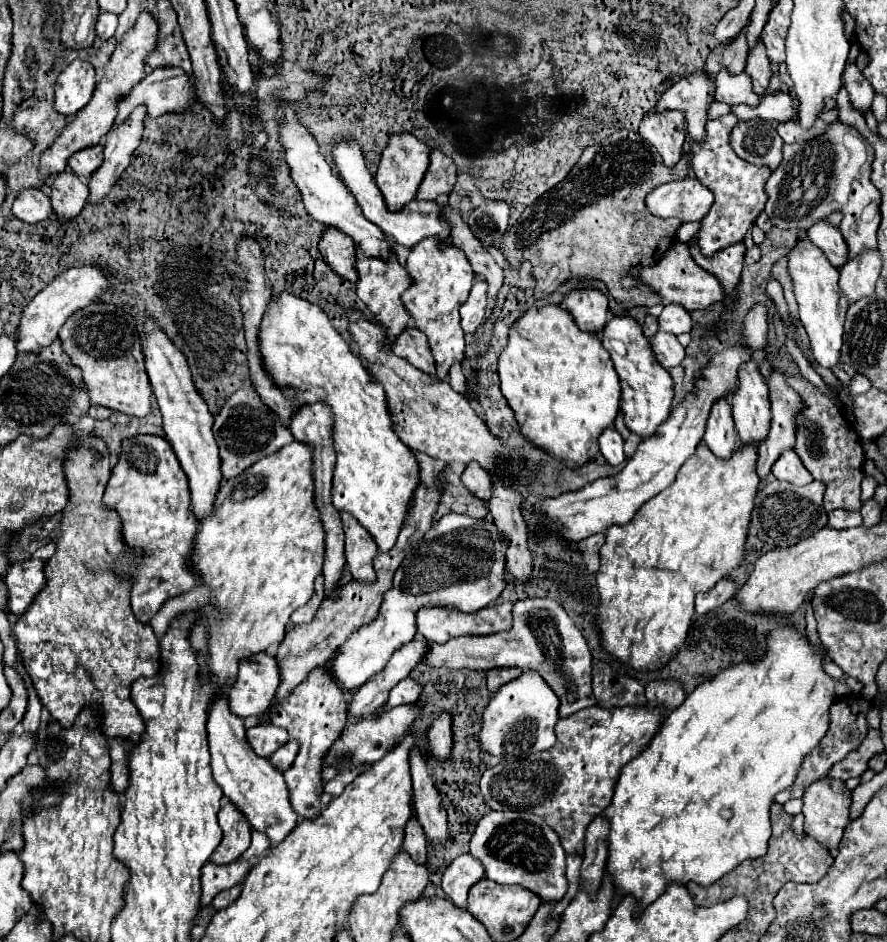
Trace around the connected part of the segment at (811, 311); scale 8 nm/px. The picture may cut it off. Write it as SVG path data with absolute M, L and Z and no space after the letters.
M801 231L797 245L789 253L789 275L793 277L793 291L799 303L799 319L809 335L815 359L821 367L833 369L841 365L841 345L843 345L843 321L847 313L847 299L841 297L837 275L839 271L825 259L821 249L817 249L809 239L807 233Z

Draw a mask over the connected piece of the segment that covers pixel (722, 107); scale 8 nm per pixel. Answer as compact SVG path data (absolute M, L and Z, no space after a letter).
M715 101L713 105L711 105L708 114L707 120L718 119L724 115L727 115L731 112L731 106L725 103L720 103Z

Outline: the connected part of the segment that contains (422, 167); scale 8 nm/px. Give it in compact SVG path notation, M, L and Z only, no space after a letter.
M395 133L389 137L389 143L381 153L379 169L375 175L375 183L381 189L389 211L399 211L405 203L415 199L415 193L423 181L427 167L429 167L429 147L425 143L421 143L415 135Z

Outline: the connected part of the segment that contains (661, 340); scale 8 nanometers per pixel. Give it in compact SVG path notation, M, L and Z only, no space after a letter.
M659 331L659 333L655 333L649 341L651 341L651 349L653 349L657 361L659 361L663 367L671 369L671 367L677 367L677 365L683 361L683 357L685 357L685 347L677 341L677 337L675 337L673 333L663 333L663 331Z

